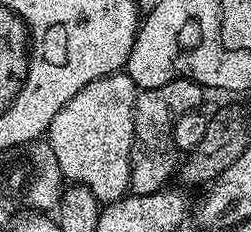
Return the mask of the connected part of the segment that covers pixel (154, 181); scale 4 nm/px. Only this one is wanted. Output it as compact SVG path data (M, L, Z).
M177 77L163 87L142 89L137 94L133 122L133 142L131 143L131 175L129 176L129 193L151 195L159 193L174 180L179 169L179 151L175 147L173 128L177 118L200 110L201 100L207 96L206 90L193 81Z

